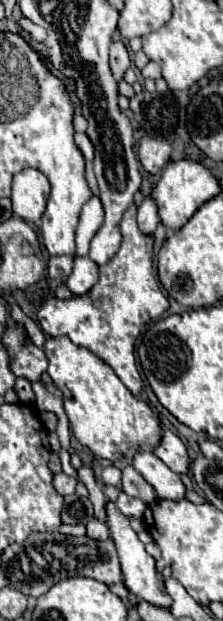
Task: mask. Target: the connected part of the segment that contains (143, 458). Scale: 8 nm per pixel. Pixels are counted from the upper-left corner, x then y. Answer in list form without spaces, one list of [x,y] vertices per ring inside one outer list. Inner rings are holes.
[[[141,452],[133,458],[133,468],[157,490],[159,498],[179,500],[185,494],[181,478],[169,470],[153,452]]]

